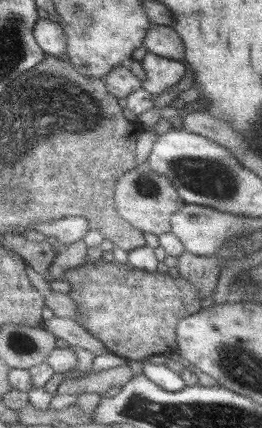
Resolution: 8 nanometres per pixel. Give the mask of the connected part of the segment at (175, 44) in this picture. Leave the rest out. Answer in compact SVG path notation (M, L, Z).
M152 22L144 46L157 55L167 57L167 59L176 59L186 63L188 61L186 43L174 26L159 25Z

